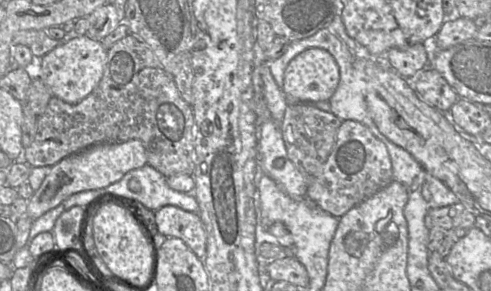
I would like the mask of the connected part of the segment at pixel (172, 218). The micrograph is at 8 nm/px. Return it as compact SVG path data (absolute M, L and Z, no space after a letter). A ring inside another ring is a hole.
M165 205L155 211L158 232L166 237L182 239L201 259L206 253L206 234L197 212L174 205Z

